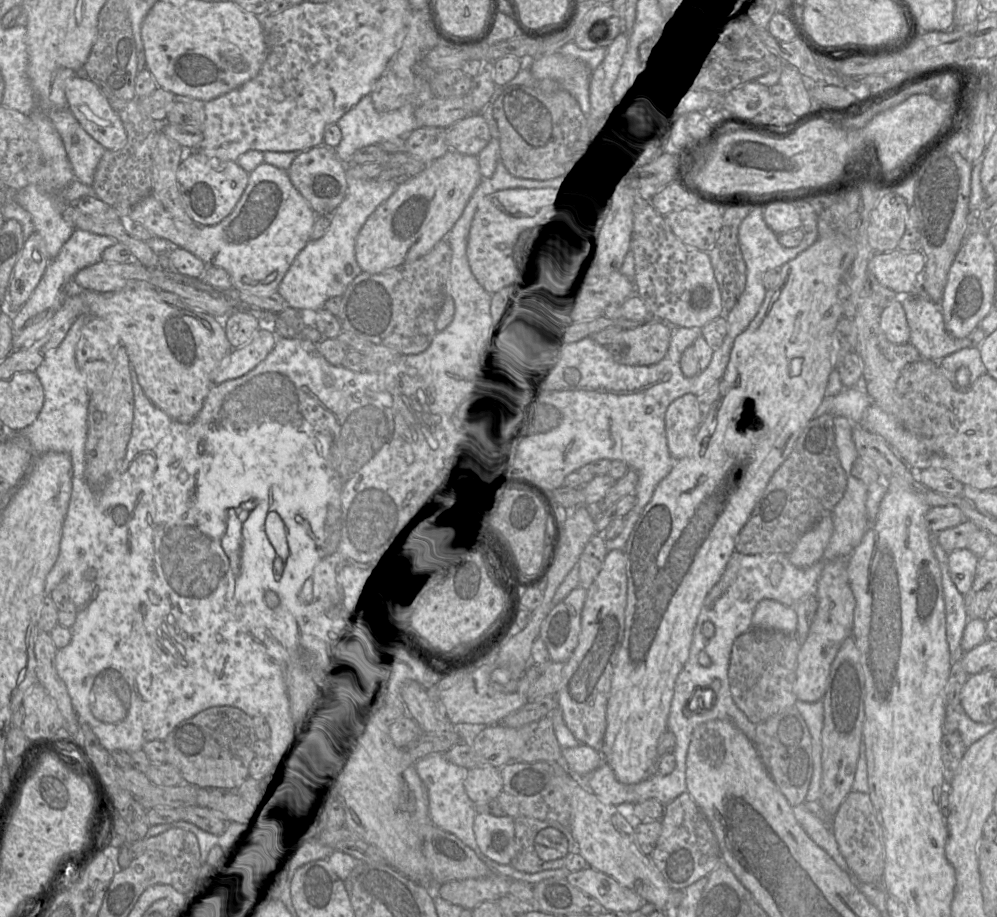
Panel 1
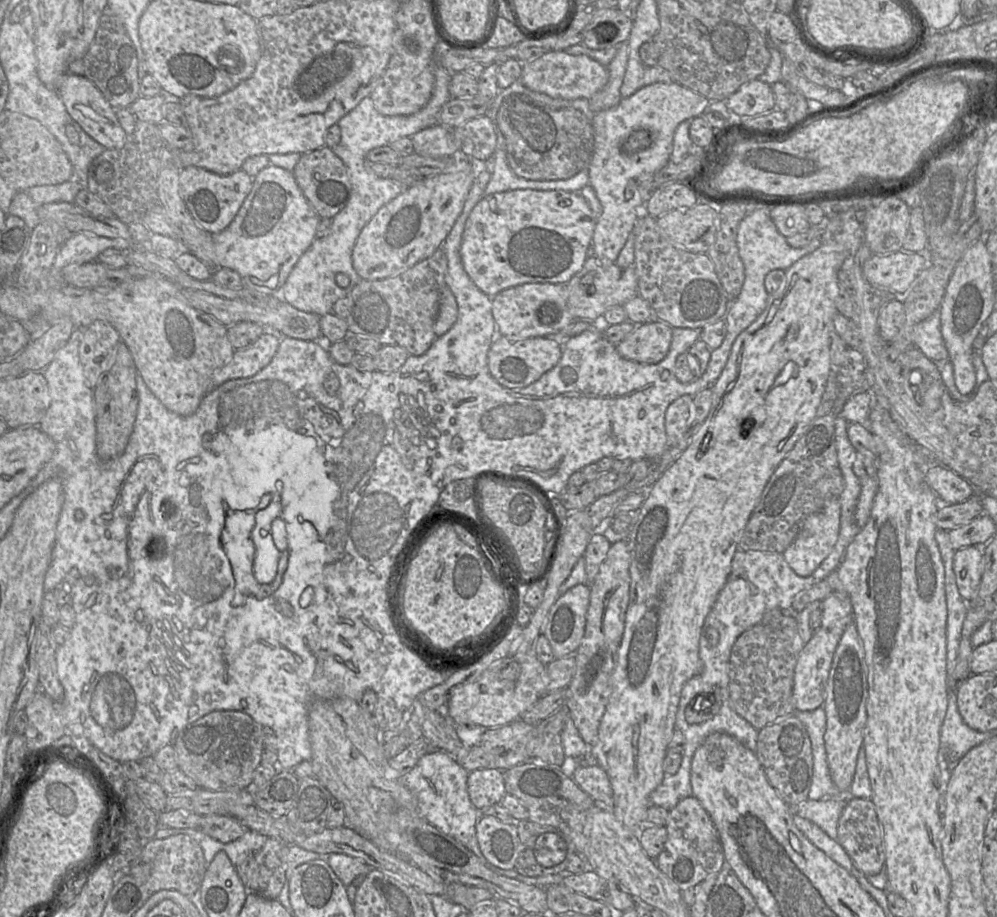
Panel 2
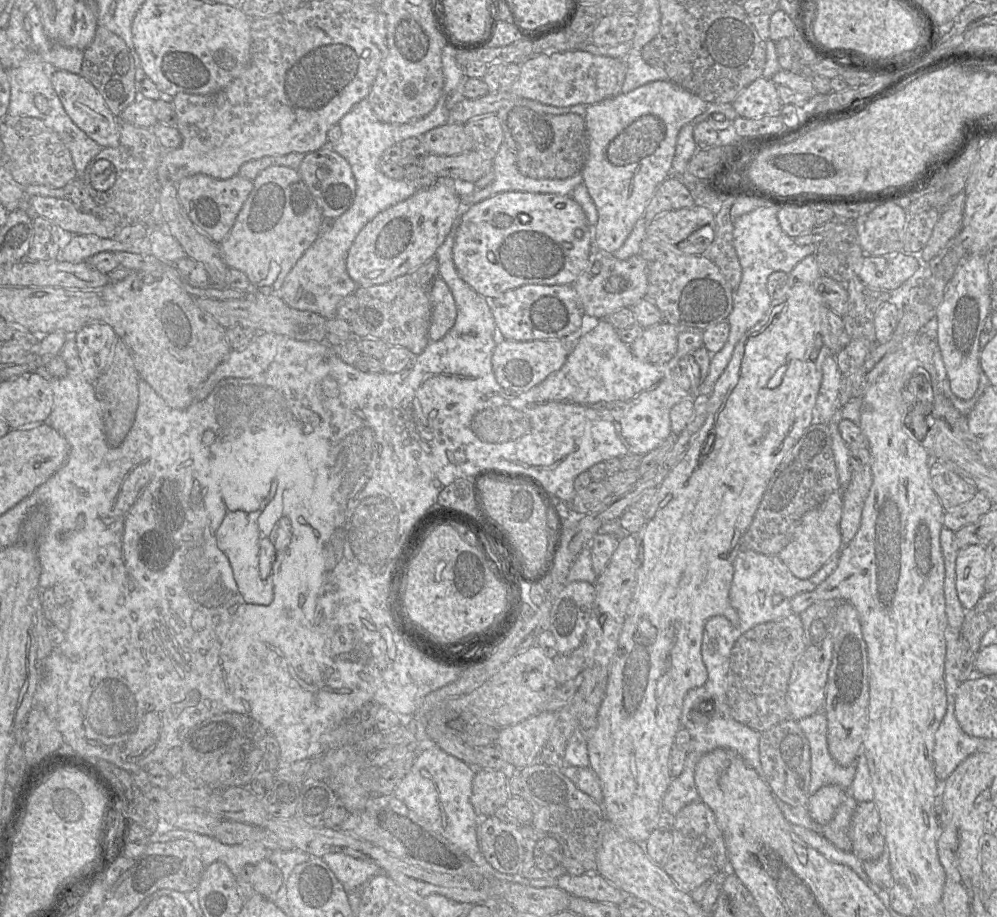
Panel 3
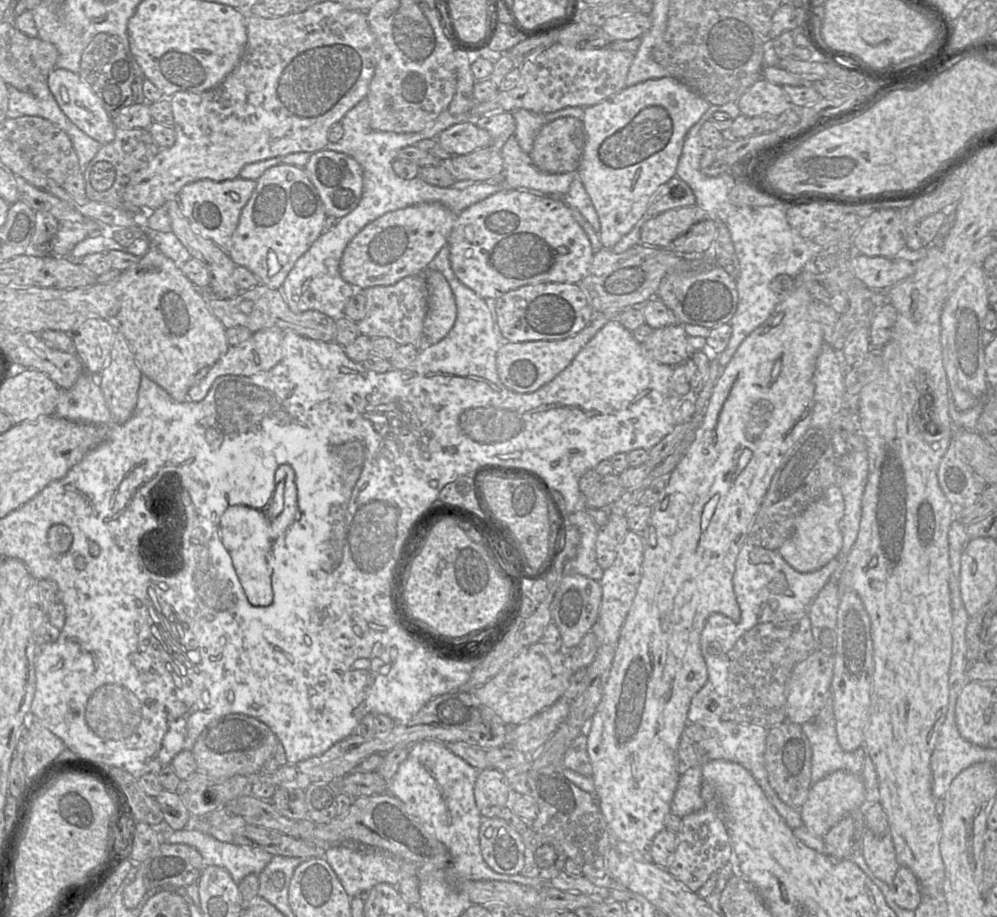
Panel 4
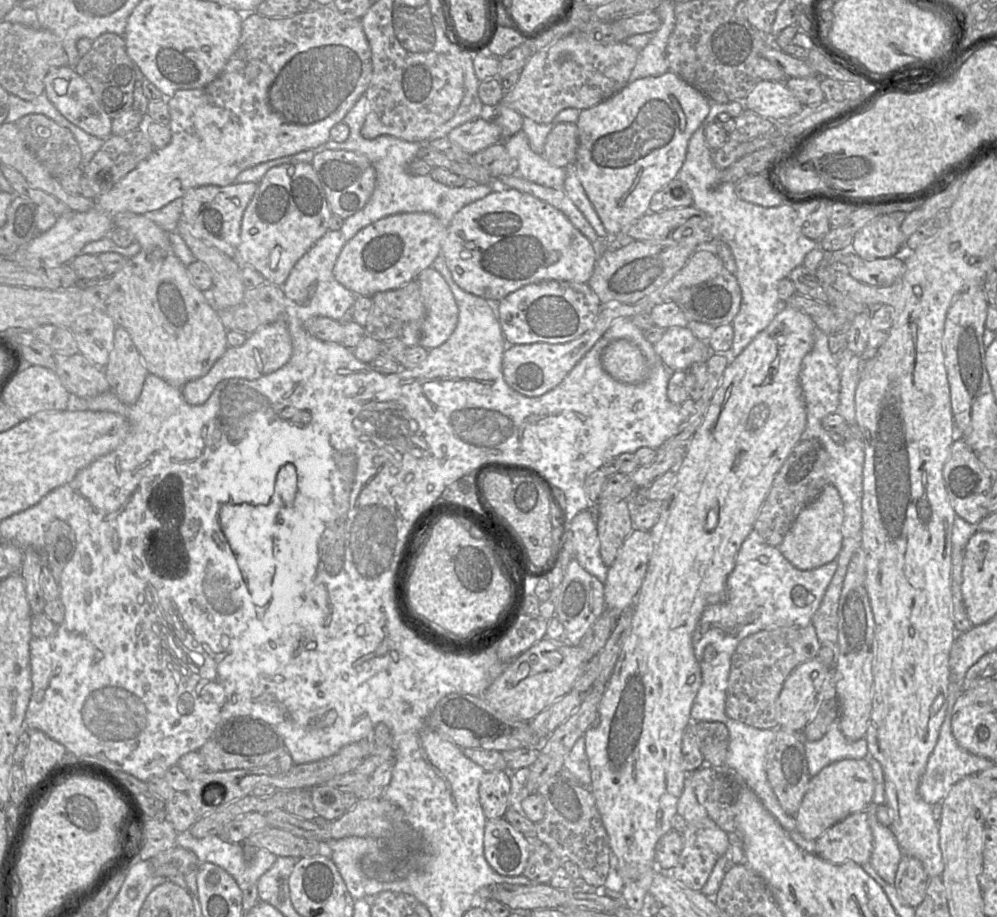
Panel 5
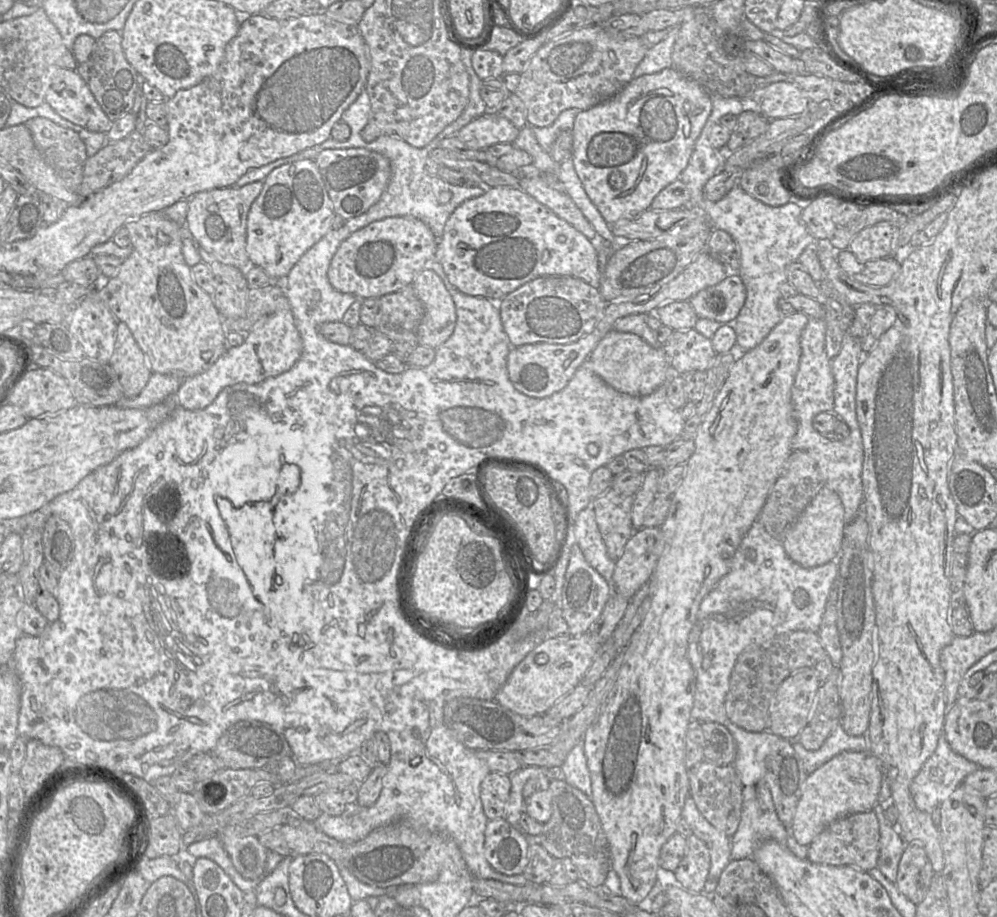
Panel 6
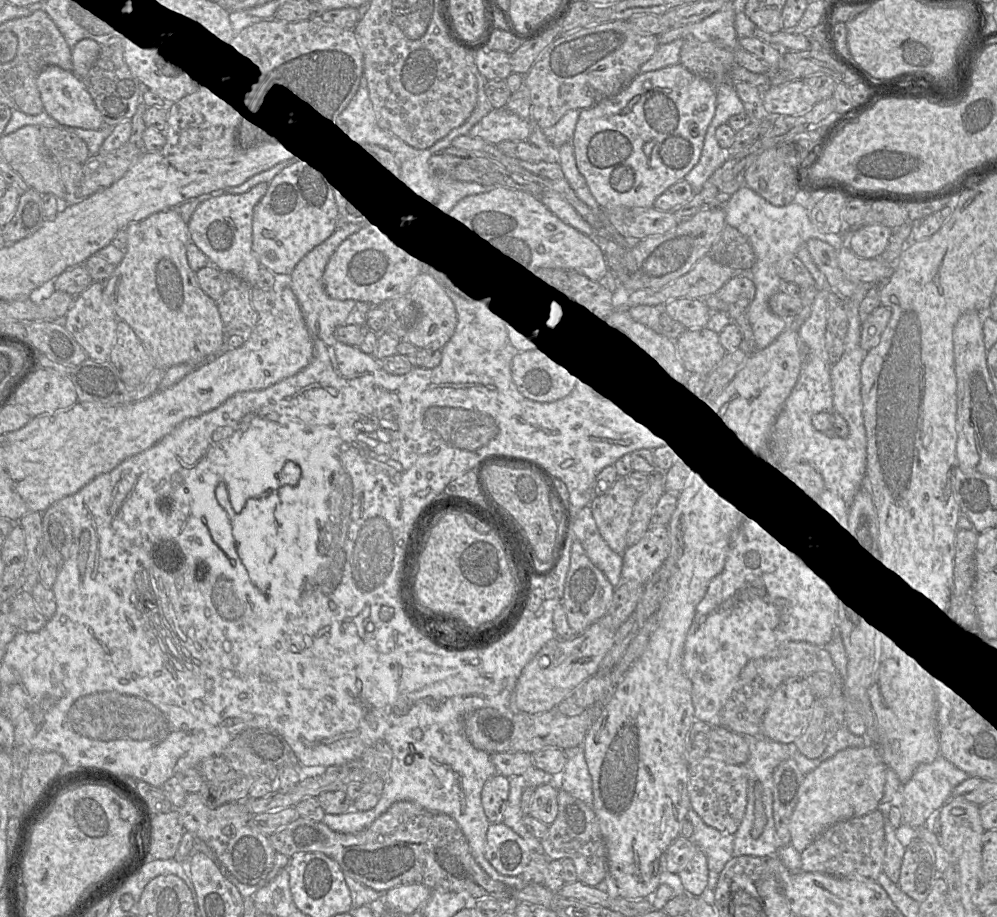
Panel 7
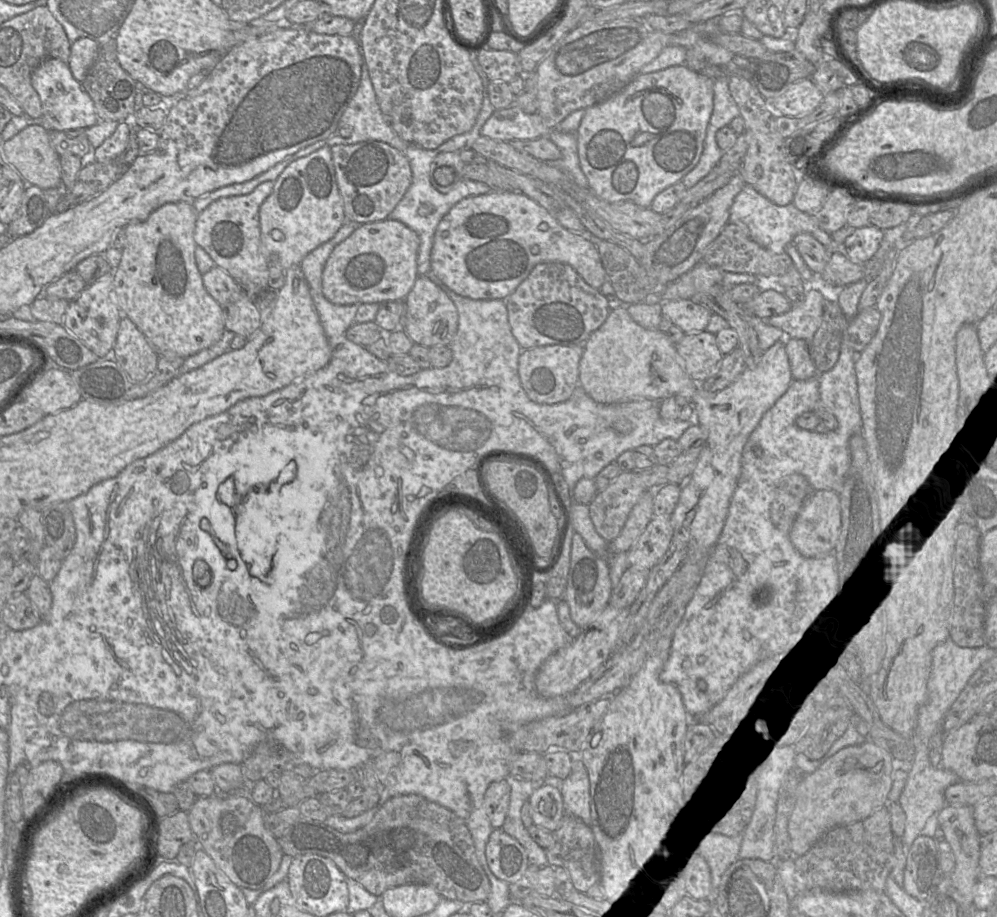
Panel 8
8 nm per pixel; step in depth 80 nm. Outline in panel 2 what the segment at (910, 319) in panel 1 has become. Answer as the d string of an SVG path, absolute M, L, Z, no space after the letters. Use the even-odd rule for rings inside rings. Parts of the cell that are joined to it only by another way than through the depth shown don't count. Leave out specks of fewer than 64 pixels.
M940 311L919 322L913 330L913 345L932 361L949 360L940 323Z

